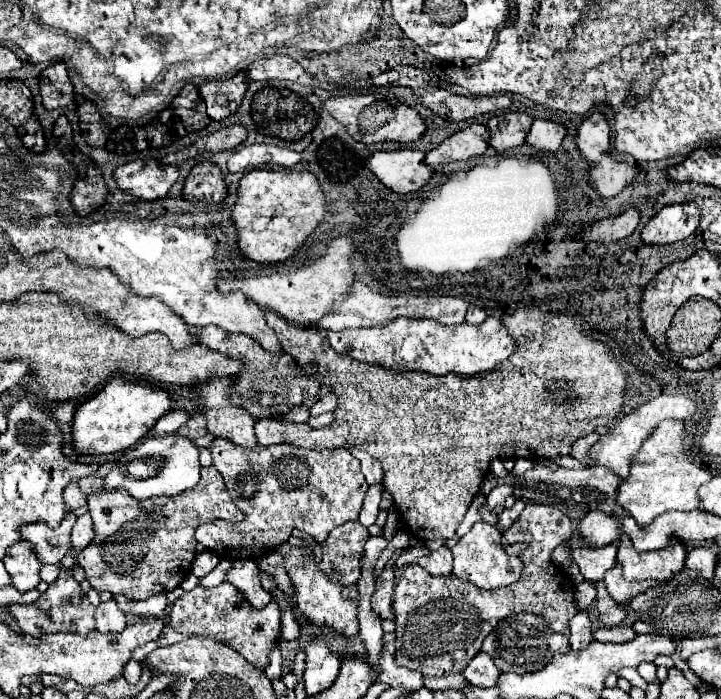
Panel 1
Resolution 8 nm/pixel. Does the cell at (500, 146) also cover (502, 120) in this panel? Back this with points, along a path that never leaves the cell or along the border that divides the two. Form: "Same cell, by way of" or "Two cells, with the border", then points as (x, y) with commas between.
Same cell, by way of (504, 144)

